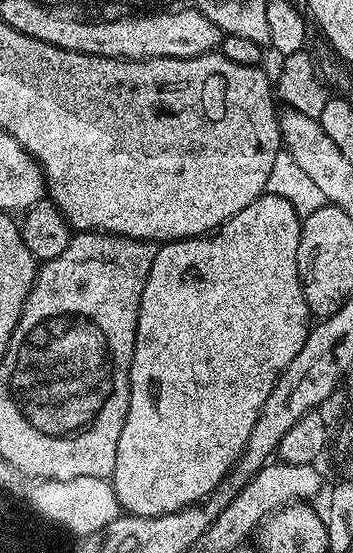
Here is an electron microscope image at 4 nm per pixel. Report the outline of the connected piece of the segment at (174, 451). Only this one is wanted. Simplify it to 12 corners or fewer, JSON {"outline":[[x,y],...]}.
{"outline":[[265,192],[158,245],[112,484],[155,517],[240,459],[312,314]]}

